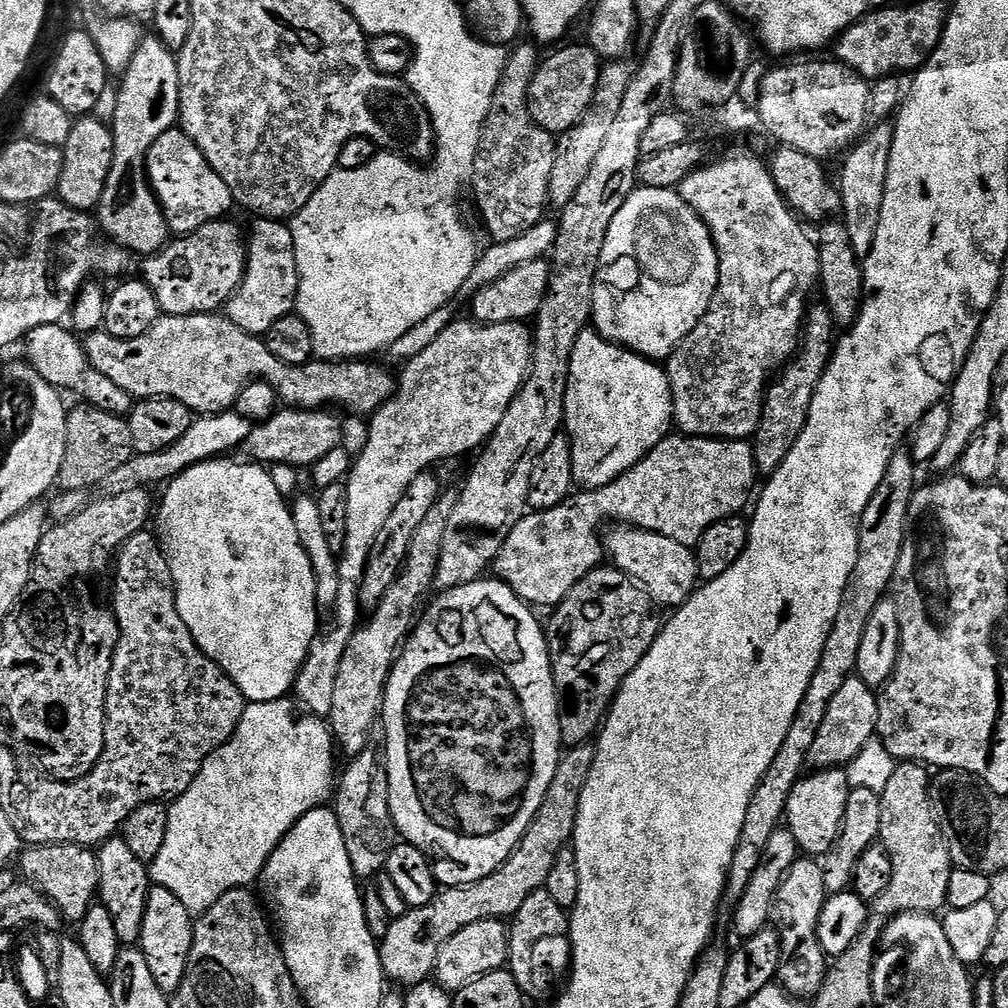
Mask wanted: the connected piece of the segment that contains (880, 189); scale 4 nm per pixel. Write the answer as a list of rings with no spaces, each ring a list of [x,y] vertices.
[[[880,122],[875,126],[877,128],[872,133],[869,131],[843,157],[845,160],[840,168],[840,180],[838,176],[842,221],[849,231],[850,242],[857,250],[871,248],[874,234],[878,234],[878,218],[882,218],[882,198],[886,194],[886,174],[890,170],[890,146],[894,142],[893,125]]]

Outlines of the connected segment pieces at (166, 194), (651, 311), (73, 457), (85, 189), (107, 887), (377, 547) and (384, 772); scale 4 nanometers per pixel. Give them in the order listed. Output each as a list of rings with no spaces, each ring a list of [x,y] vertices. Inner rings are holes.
[[[174,127],[154,142],[148,151],[148,183],[164,211],[169,229],[176,234],[187,234],[206,226],[206,222],[225,219],[234,208],[230,186],[206,162],[202,150],[179,127]]]
[[[637,187],[614,214],[594,278],[591,323],[605,340],[657,362],[667,361],[672,351],[698,326],[718,286],[718,254],[708,227],[698,218],[679,191]]]
[[[91,406],[72,408],[66,422],[66,458],[62,458],[62,470],[58,488],[60,492],[87,493],[88,488],[103,485],[118,470],[118,466],[126,466],[132,455],[130,442],[130,426],[123,416],[115,416],[106,410],[98,410]]]
[[[93,114],[81,116],[70,130],[70,138],[62,145],[62,178],[58,189],[58,199],[78,210],[91,213],[99,209],[102,190],[106,190],[106,178],[114,166],[114,134],[111,123],[99,120]]]
[[[122,838],[105,840],[99,845],[96,852],[98,862],[98,893],[99,903],[110,910],[110,918],[114,921],[114,927],[118,933],[121,945],[139,945],[142,934],[142,918],[146,918],[146,902],[150,887],[150,868],[143,864],[133,852],[130,846]]]
[[[429,470],[418,474],[414,482],[398,498],[398,506],[394,506],[390,518],[386,518],[386,526],[382,526],[382,531],[378,533],[378,538],[374,542],[374,550],[370,550],[370,558],[366,562],[366,574],[360,583],[360,606],[365,613],[372,613],[386,596],[386,590],[396,581],[396,577],[404,568],[404,563],[408,561],[408,551],[414,542],[414,534],[418,526],[430,514],[430,510],[436,505],[437,500],[441,499],[440,484],[436,481],[435,471]]]
[[[376,742],[369,744],[362,754],[351,757],[347,763],[345,768],[343,765],[334,789],[334,811],[338,826],[342,826],[346,854],[350,854],[350,866],[356,879],[368,882],[387,869],[390,854],[398,843],[396,823],[390,814],[388,764],[384,761],[383,747]]]

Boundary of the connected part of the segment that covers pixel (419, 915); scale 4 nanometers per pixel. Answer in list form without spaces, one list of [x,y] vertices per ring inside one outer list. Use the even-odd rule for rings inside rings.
[[[591,743],[569,748],[561,755],[558,770],[554,770],[554,782],[550,782],[550,790],[546,790],[546,798],[542,798],[538,814],[530,822],[519,846],[509,854],[498,871],[478,882],[457,888],[445,887],[437,891],[436,897],[426,906],[409,908],[406,914],[393,919],[390,930],[386,930],[386,938],[378,944],[382,970],[391,983],[392,980],[396,983],[393,985],[410,989],[425,983],[436,971],[438,950],[442,950],[442,946],[446,946],[458,930],[479,920],[511,918],[530,894],[543,889],[558,854],[572,843],[582,790],[595,757],[596,749]]]

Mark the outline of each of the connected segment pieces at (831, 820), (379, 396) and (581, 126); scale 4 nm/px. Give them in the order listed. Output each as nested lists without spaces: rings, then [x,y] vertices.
[[[844,768],[813,771],[799,780],[794,790],[790,790],[786,826],[794,834],[805,857],[822,858],[830,850],[830,846],[834,846],[846,814],[849,791],[848,774]]]
[[[224,314],[161,315],[160,320],[154,322],[150,330],[146,330],[146,334],[129,340],[114,338],[103,330],[89,331],[87,336],[83,341],[84,352],[90,358],[94,370],[106,374],[106,378],[110,378],[114,386],[122,386],[122,390],[129,392],[137,401],[177,400],[200,416],[217,416],[219,412],[235,409],[238,394],[242,394],[242,390],[246,390],[246,386],[253,380],[263,380],[269,384],[287,407],[328,410],[335,406],[337,409],[349,408],[352,411],[349,413],[352,414],[376,412],[396,392],[398,383],[390,369],[372,364],[376,362],[369,362],[364,358],[347,362],[287,364],[270,354],[267,343],[261,337],[242,330],[242,326],[234,326],[234,322],[230,322]]]
[[[608,62],[600,69],[598,86],[594,90],[594,98],[586,110],[586,114],[570,130],[556,136],[556,153],[554,154],[554,170],[550,170],[550,186],[548,187],[548,203],[556,210],[562,210],[578,194],[582,182],[586,182],[590,169],[598,159],[598,154],[612,128],[618,109],[626,99],[626,90],[632,81],[633,69],[627,68],[624,62]]]

